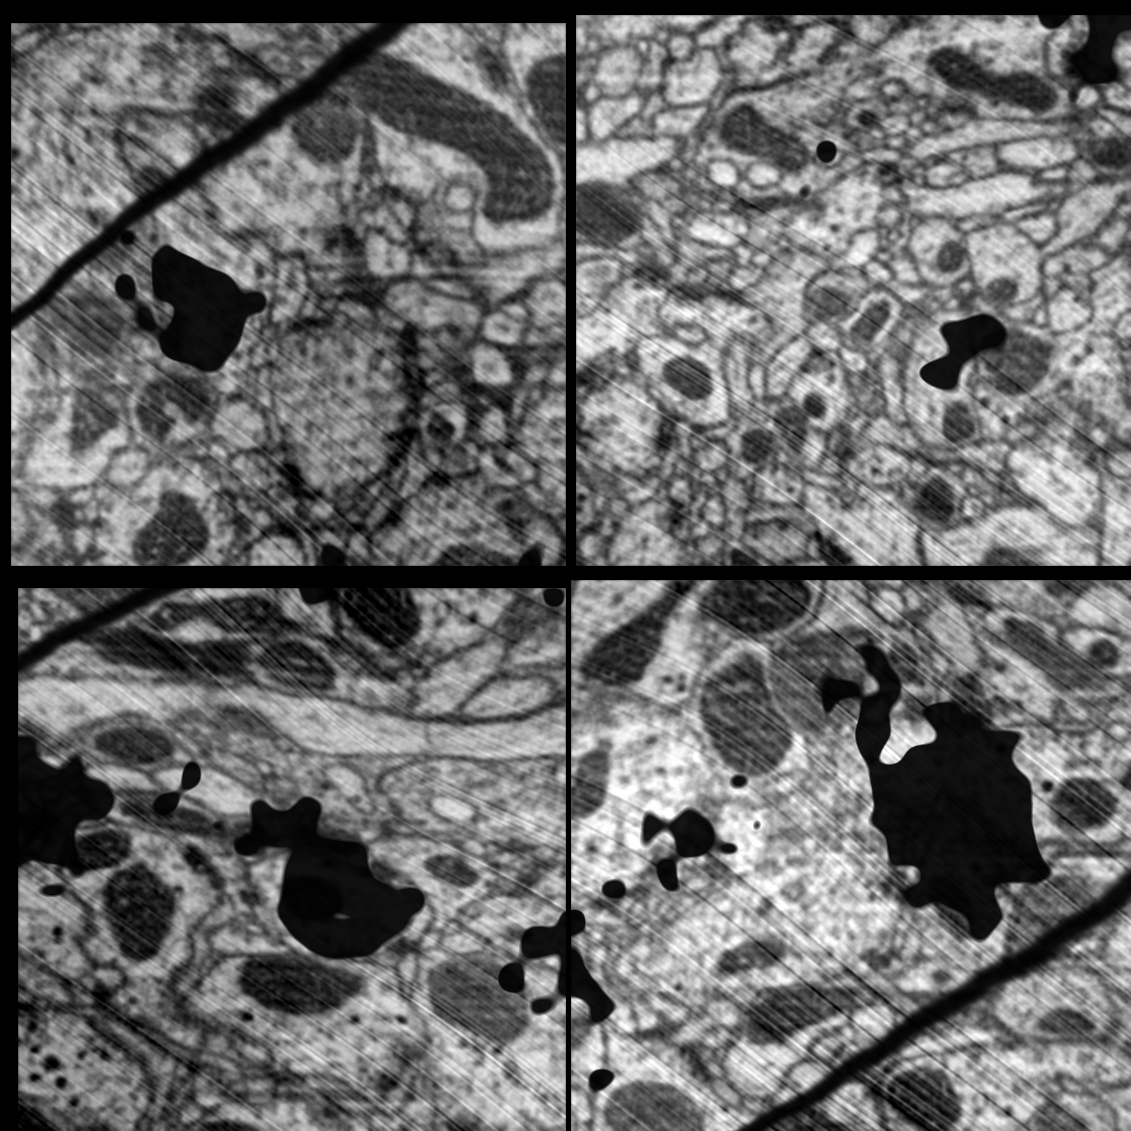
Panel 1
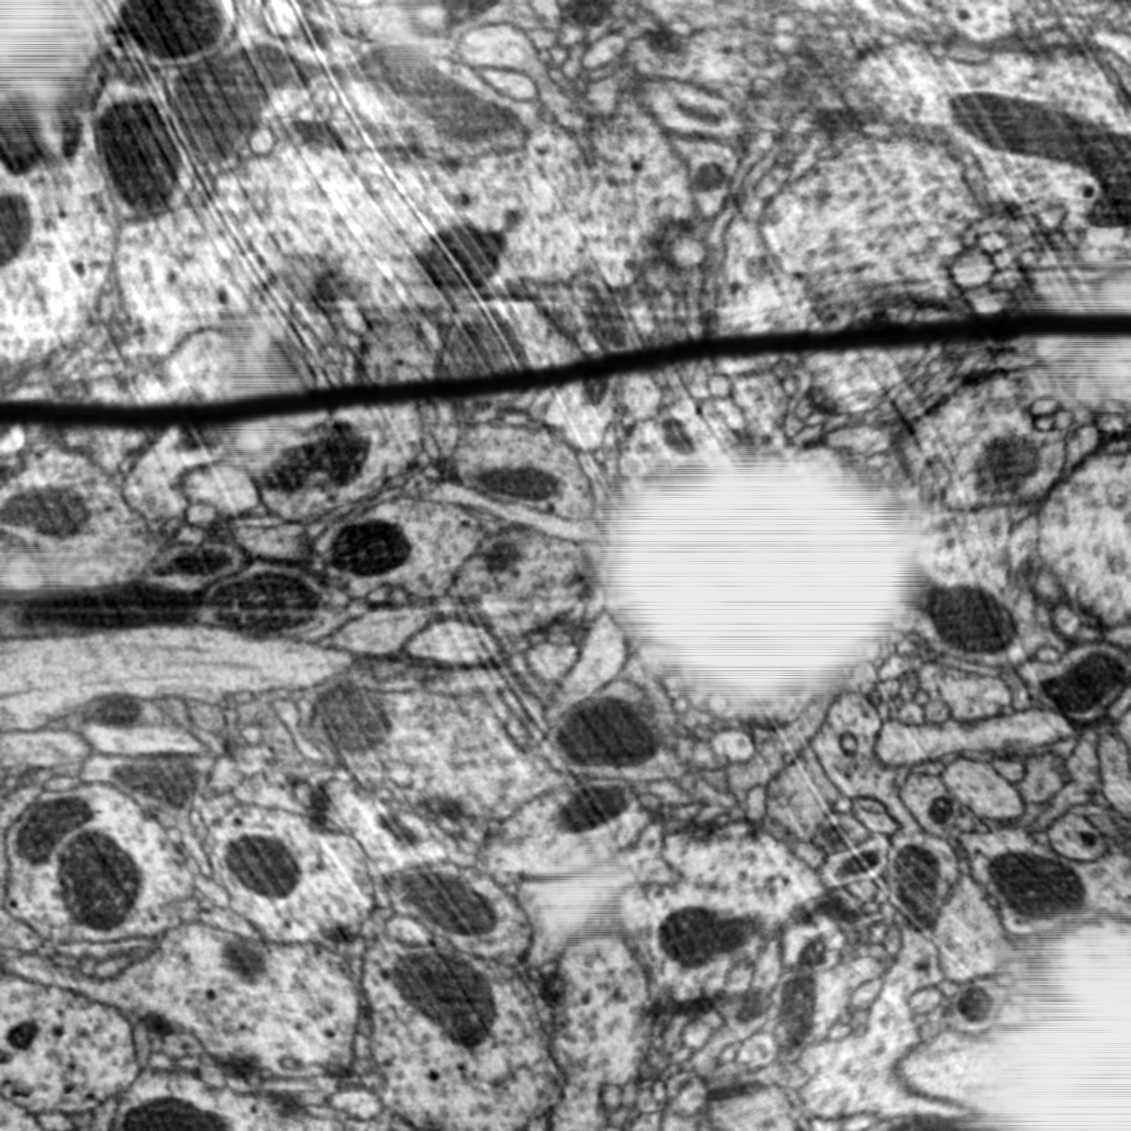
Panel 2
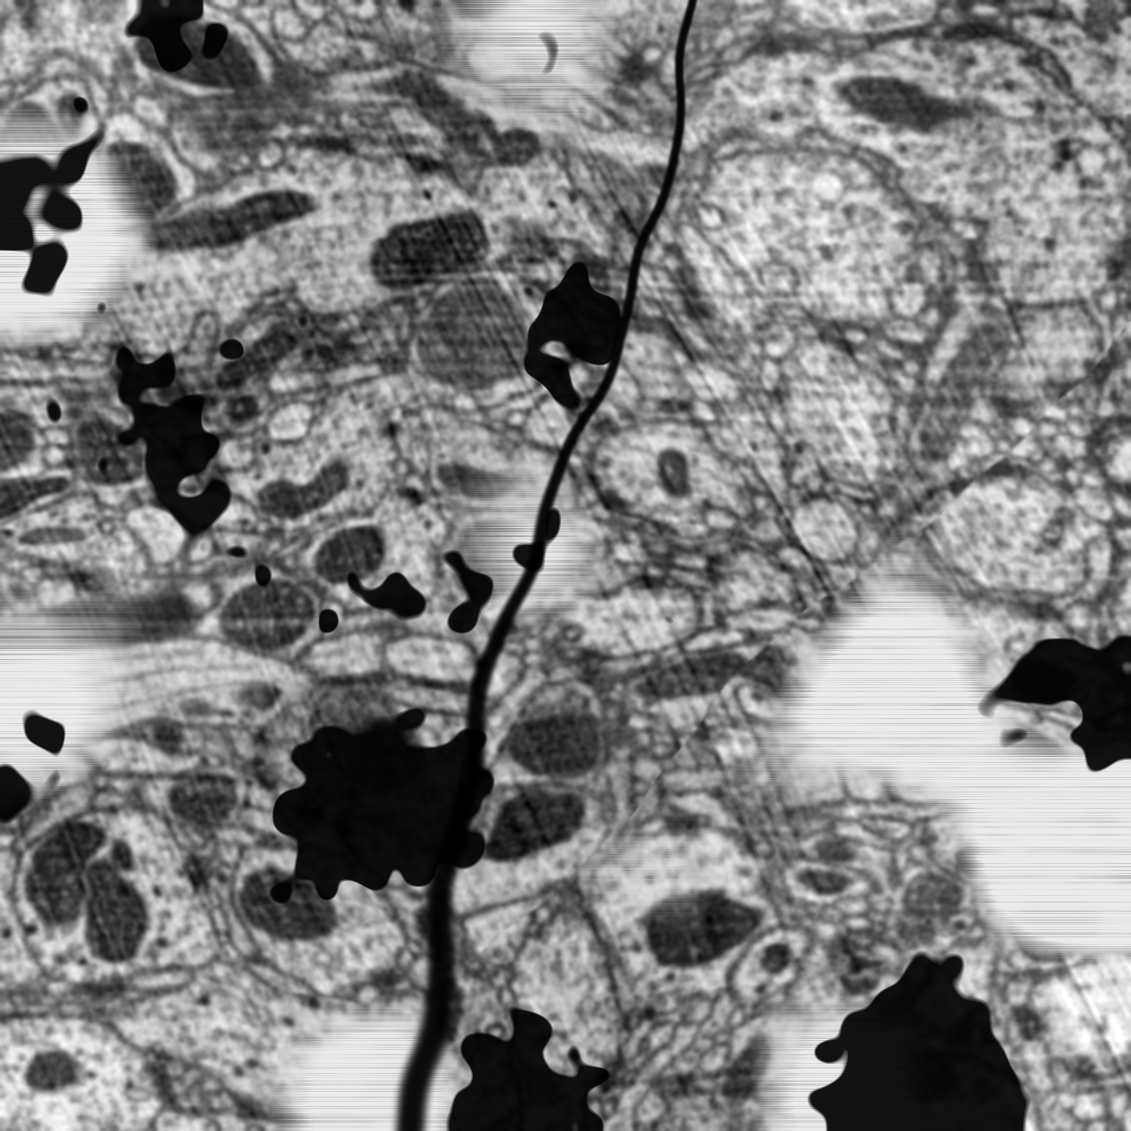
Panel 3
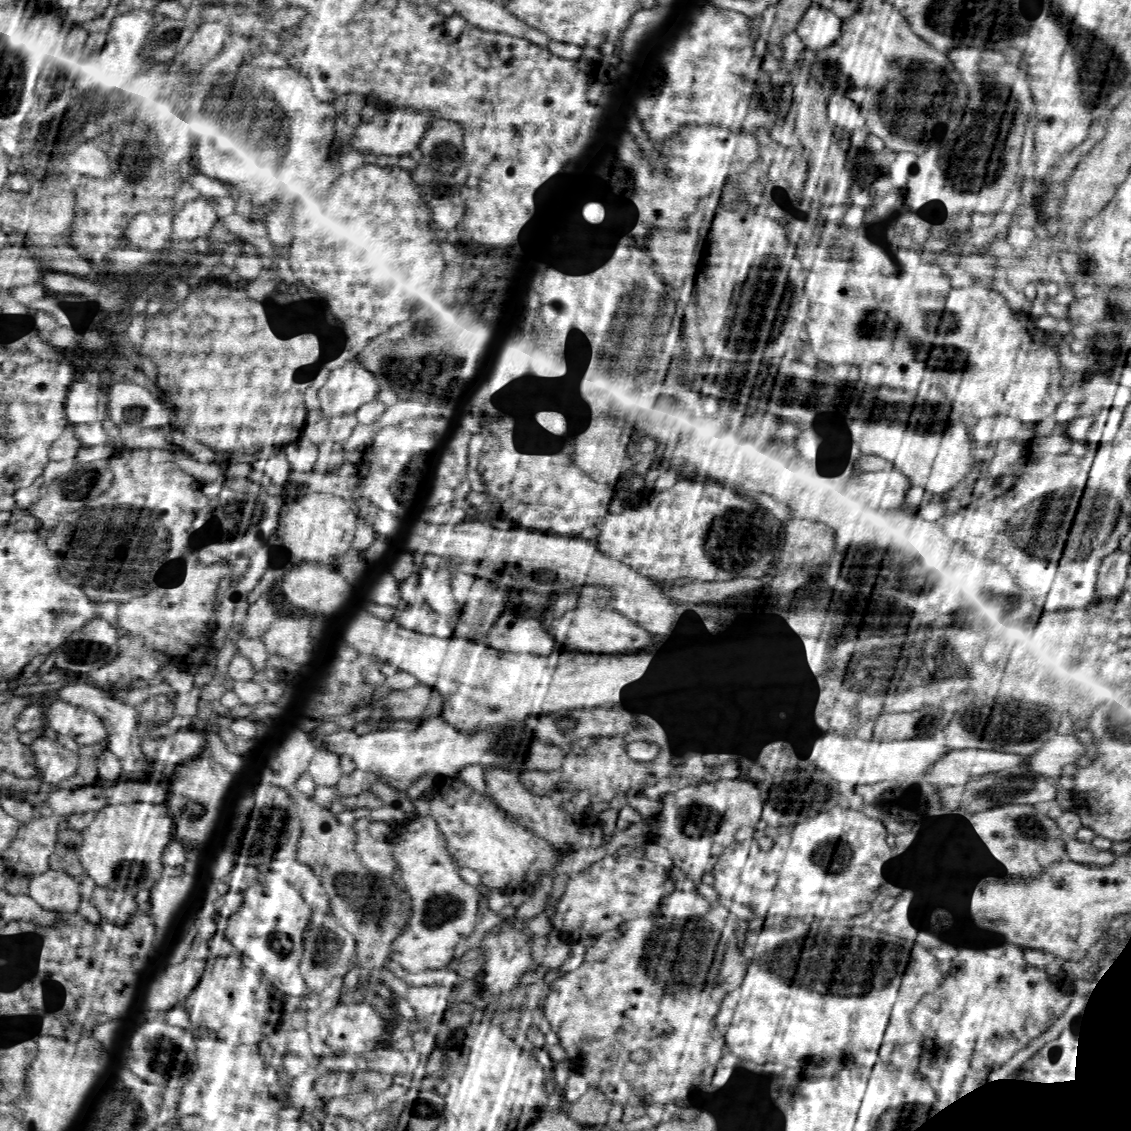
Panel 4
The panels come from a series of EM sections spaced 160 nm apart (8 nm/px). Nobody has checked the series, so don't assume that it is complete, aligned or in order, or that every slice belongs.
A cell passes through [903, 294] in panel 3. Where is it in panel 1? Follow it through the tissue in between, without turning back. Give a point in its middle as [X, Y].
[382, 261]

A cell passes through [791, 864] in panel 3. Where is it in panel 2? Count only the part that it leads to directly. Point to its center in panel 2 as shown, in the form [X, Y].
[867, 862]

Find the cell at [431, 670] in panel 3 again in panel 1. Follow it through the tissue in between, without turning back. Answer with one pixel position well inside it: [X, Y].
[505, 698]

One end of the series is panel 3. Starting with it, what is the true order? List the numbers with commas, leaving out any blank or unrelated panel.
3, 2, 1, 4

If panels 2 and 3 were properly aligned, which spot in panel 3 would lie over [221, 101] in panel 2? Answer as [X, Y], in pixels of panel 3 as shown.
[232, 120]

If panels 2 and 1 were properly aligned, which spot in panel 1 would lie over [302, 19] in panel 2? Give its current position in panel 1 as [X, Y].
[906, 595]

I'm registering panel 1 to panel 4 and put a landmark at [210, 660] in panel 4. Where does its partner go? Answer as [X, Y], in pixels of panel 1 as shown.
[938, 86]

